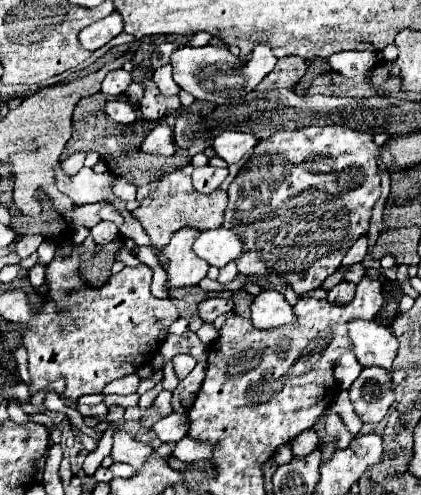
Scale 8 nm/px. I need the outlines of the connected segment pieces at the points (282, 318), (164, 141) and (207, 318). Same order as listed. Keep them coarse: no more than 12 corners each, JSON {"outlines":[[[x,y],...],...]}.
{"outlines":[[[262,290],[252,306],[256,328],[294,322],[278,290]],[[158,124],[142,142],[142,152],[172,156],[174,132]],[[206,298],[198,304],[202,322],[214,322],[220,314],[232,312],[234,302]]]}

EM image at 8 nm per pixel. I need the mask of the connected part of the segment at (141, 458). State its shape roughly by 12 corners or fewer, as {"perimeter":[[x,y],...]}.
{"perimeter":[[114,432],[114,462],[140,468],[154,456],[150,444]]}

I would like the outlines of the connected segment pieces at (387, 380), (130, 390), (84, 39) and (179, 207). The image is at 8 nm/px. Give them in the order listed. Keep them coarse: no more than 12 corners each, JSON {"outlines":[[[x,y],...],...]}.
{"outlines":[[[364,368],[348,392],[362,422],[380,422],[396,398],[382,368]],[[130,376],[112,380],[106,384],[102,394],[134,394],[140,376]],[[118,12],[90,24],[80,42],[94,52],[124,28]],[[176,170],[132,214],[162,248],[180,228],[220,228],[226,192]]]}

